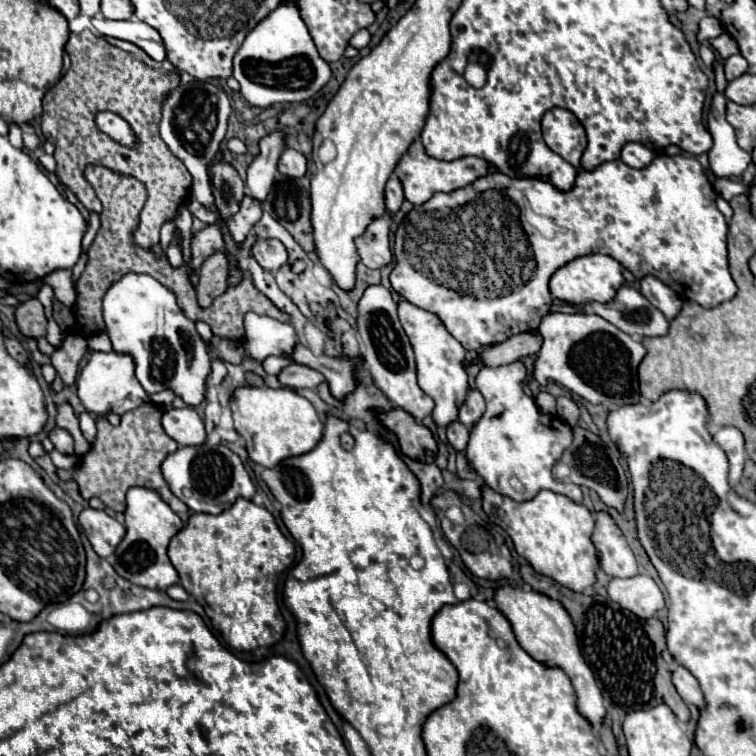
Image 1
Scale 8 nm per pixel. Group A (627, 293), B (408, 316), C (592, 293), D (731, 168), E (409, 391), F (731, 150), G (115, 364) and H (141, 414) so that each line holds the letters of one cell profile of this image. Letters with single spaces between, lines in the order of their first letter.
A
B
C
D F
E
G
H

